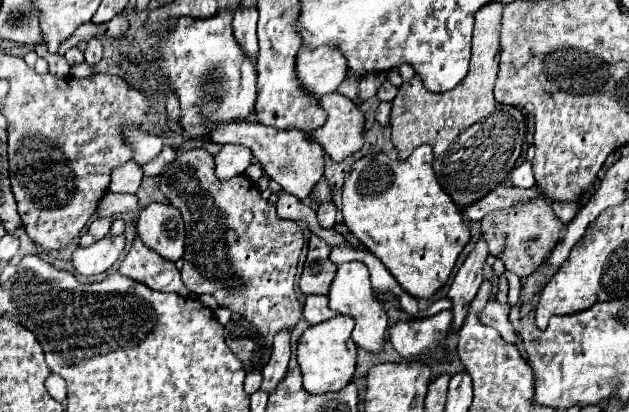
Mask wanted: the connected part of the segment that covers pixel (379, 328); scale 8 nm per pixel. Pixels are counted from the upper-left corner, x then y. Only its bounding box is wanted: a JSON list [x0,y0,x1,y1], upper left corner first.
[329,261,387,351]

